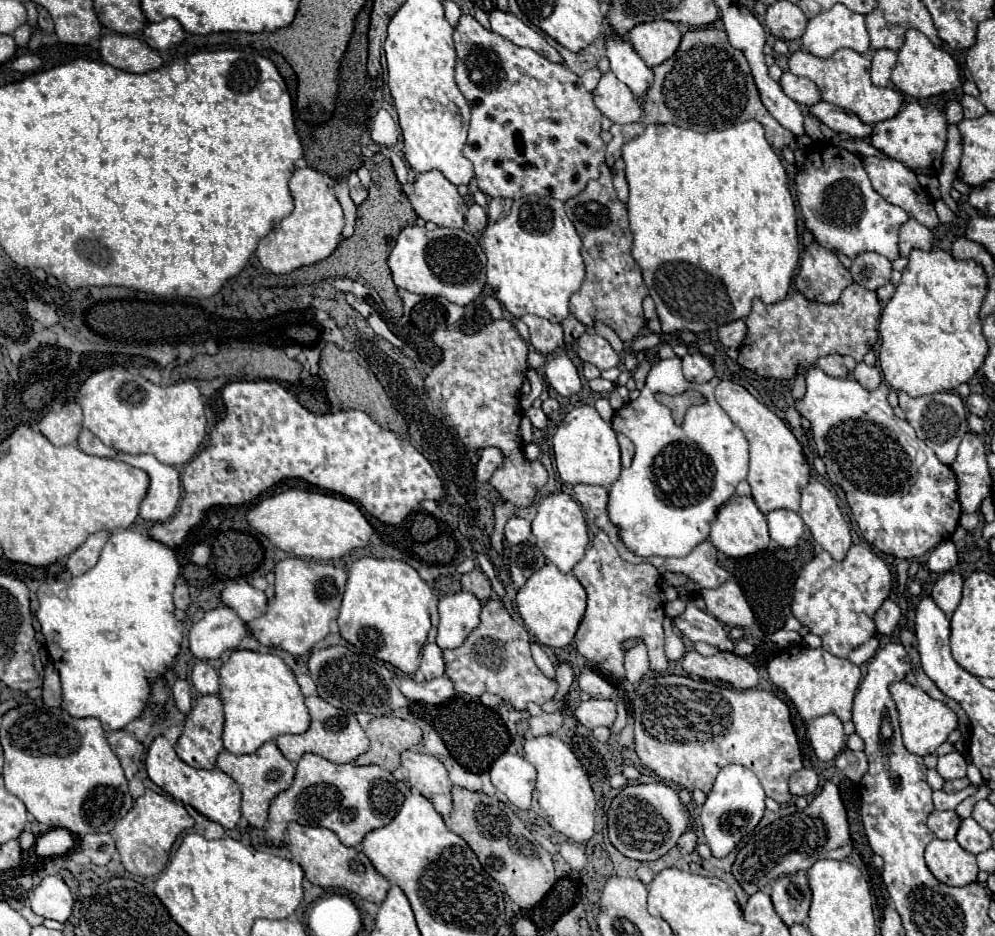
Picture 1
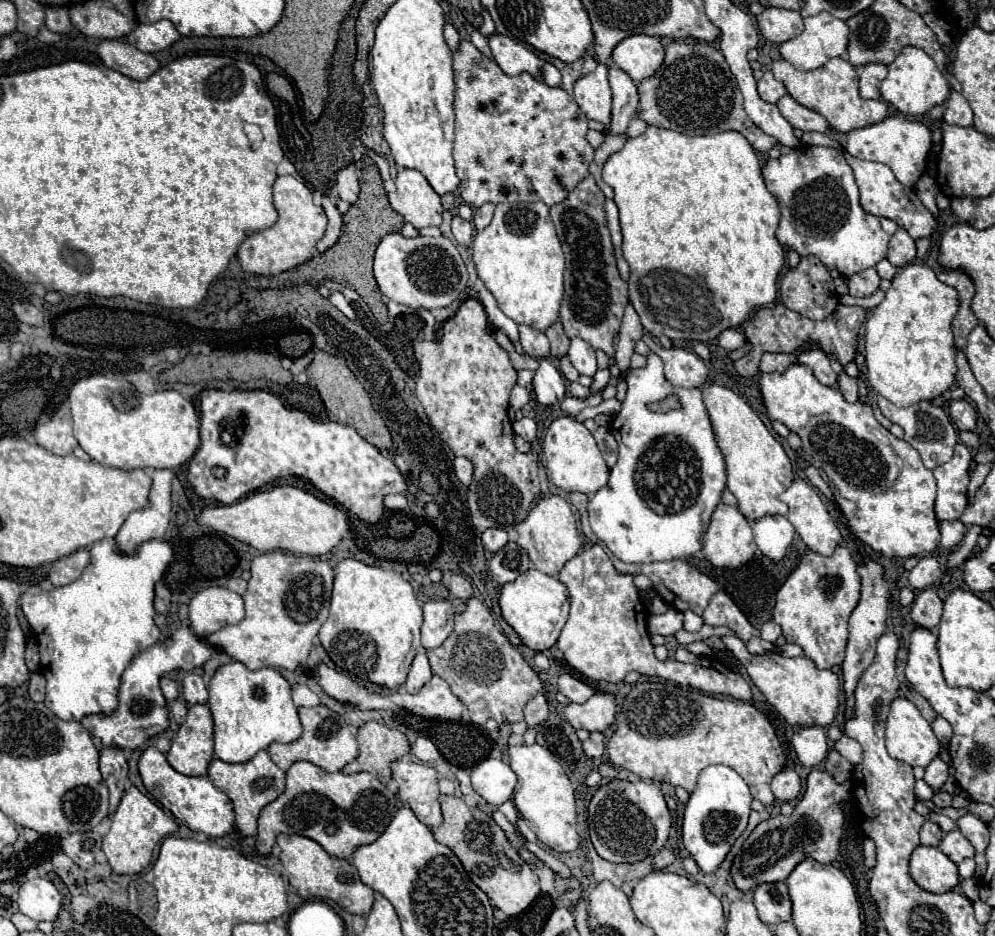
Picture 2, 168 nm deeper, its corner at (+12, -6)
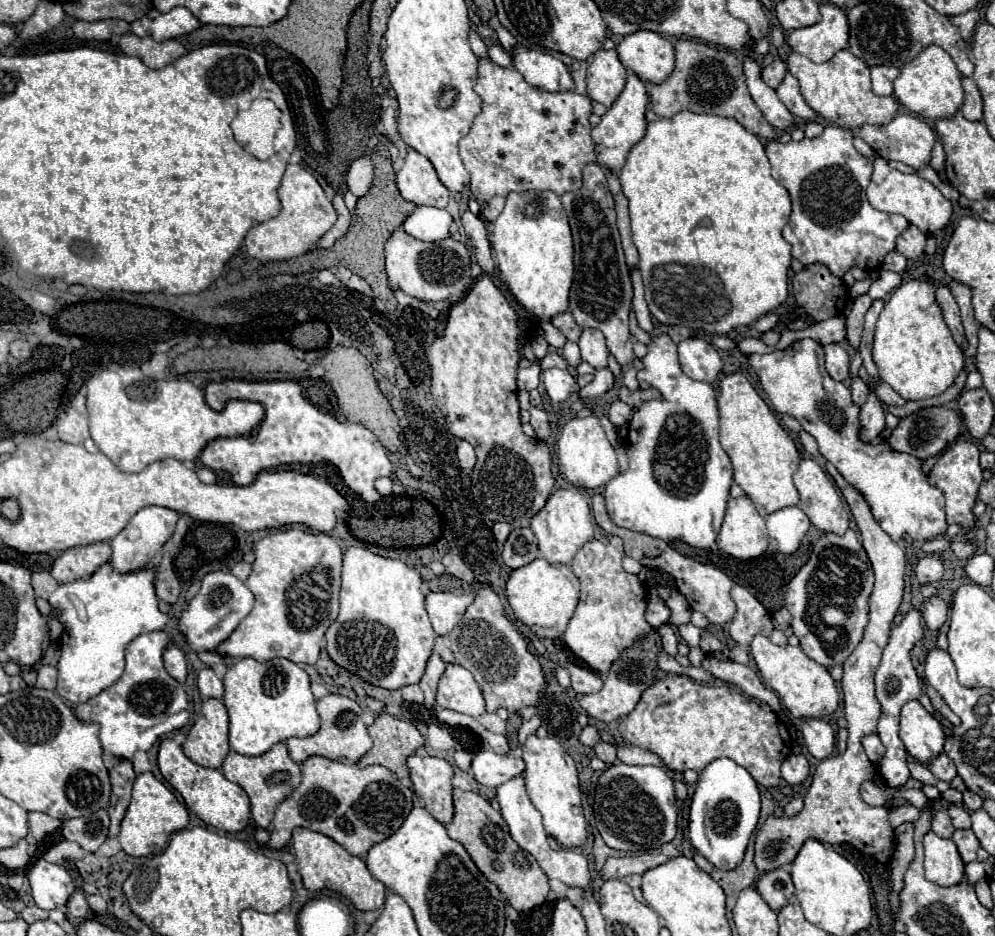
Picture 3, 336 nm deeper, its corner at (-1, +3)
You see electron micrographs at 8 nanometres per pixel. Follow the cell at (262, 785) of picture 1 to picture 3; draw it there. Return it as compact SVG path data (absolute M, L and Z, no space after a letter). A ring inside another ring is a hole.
M284 742L274 744L266 754L254 756L254 758L230 750L222 764L222 772L230 782L244 788L244 792L248 794L250 804L252 804L252 818L260 828L270 828L276 806L284 798L288 798L288 794L292 794L296 790L296 786L300 784L300 766L290 758Z

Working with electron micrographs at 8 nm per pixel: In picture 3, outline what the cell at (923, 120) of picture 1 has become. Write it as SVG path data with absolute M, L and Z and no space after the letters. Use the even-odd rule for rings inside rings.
M898 114L890 124L884 126L872 126L872 124L864 124L858 130L858 136L874 148L874 152L878 152L882 158L888 160L898 160L904 162L908 166L912 166L914 170L922 170L924 166L928 166L930 162L930 152L932 146L936 142L936 134L934 130L920 118L914 114Z

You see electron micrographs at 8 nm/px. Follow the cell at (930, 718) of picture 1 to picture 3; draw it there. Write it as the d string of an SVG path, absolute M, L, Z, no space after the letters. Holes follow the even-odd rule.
M908 700L902 706L900 738L908 754L924 764L938 758L946 742L942 724L918 700Z

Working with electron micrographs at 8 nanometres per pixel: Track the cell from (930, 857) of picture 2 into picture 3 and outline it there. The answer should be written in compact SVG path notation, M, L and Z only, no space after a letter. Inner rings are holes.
M934 832L924 836L924 870L926 878L938 886L954 886L964 876L964 860L952 840L940 838Z

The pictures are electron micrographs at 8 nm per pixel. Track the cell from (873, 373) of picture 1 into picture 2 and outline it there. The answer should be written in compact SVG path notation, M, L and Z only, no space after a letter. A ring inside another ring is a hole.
M841 373L839 375L839 391L843 393L843 397L849 401L849 403L855 403L857 401L857 379L849 377L847 373Z

